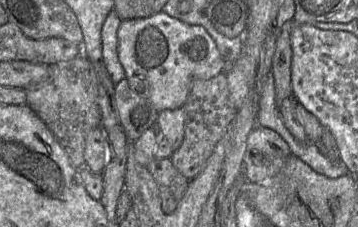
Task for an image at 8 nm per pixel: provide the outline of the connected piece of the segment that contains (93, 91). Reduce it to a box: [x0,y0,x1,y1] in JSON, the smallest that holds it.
[24,55,101,170]

